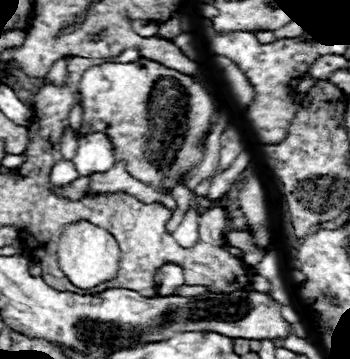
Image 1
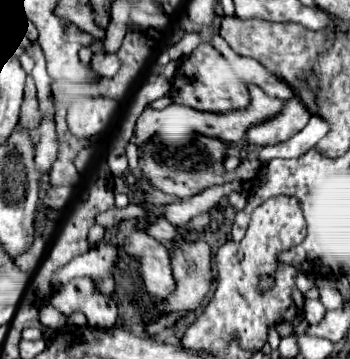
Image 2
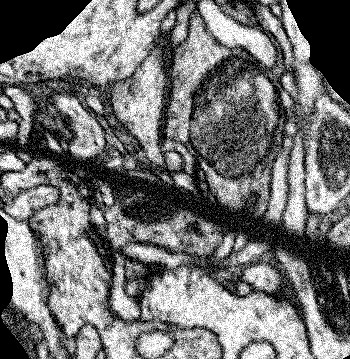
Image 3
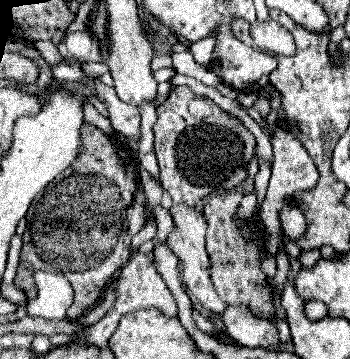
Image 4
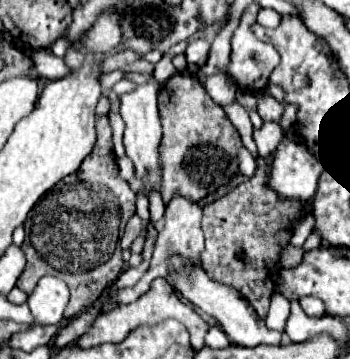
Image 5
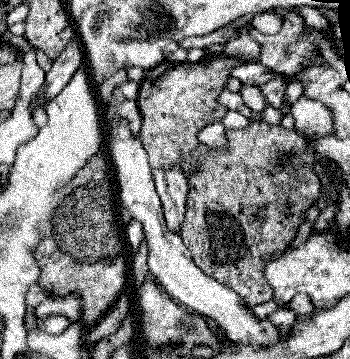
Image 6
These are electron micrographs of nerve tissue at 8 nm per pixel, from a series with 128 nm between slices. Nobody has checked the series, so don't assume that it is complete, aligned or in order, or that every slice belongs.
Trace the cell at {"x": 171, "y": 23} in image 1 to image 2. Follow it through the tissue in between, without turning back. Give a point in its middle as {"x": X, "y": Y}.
{"x": 227, "y": 127}

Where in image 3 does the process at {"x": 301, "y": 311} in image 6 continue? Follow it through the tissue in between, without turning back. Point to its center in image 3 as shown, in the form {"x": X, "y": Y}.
{"x": 5, "y": 131}

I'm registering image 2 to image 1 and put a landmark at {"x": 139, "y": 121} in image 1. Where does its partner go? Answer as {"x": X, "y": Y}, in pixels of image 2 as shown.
{"x": 178, "y": 100}

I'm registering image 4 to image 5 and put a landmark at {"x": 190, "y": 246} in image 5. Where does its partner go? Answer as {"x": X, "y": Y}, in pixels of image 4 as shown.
{"x": 190, "y": 237}

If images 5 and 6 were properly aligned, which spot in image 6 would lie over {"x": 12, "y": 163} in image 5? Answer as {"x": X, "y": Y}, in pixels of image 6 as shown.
{"x": 19, "y": 173}

